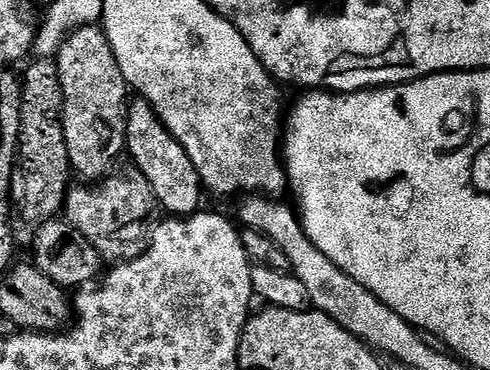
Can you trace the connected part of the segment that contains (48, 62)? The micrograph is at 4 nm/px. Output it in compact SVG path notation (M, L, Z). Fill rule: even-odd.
M49 58L34 61L34 64L26 63L25 73L22 71L19 76L23 98L19 172L22 177L25 175L21 184L21 216L30 226L54 219L64 209L65 195L71 187L69 155L61 121L63 90L59 86L57 65Z

